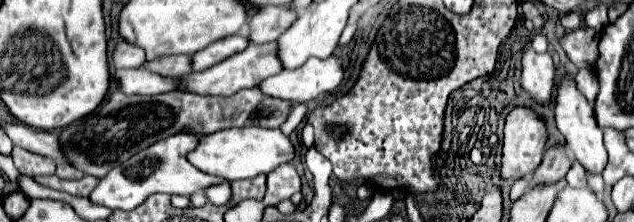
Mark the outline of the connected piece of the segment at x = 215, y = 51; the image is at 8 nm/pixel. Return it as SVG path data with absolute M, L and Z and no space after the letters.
M231 36L231 38L223 38L211 46L207 46L205 50L199 50L199 54L193 54L193 70L207 70L219 62L223 62L225 58L245 50L249 46L249 38L247 36Z

